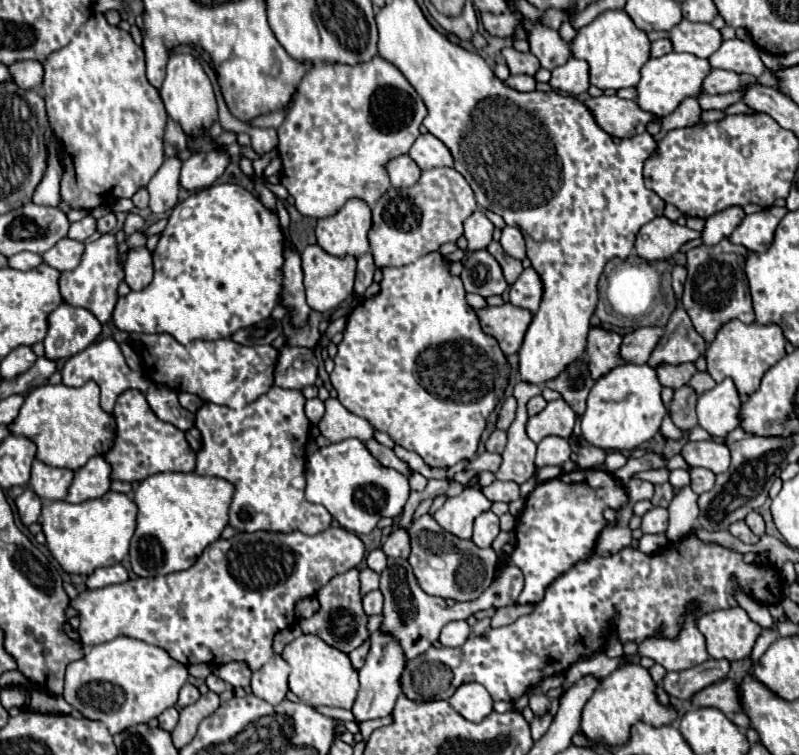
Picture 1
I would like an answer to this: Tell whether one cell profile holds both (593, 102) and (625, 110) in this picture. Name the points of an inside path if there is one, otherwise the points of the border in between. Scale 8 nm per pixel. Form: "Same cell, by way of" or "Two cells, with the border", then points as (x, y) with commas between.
Same cell, by way of (610, 102)

